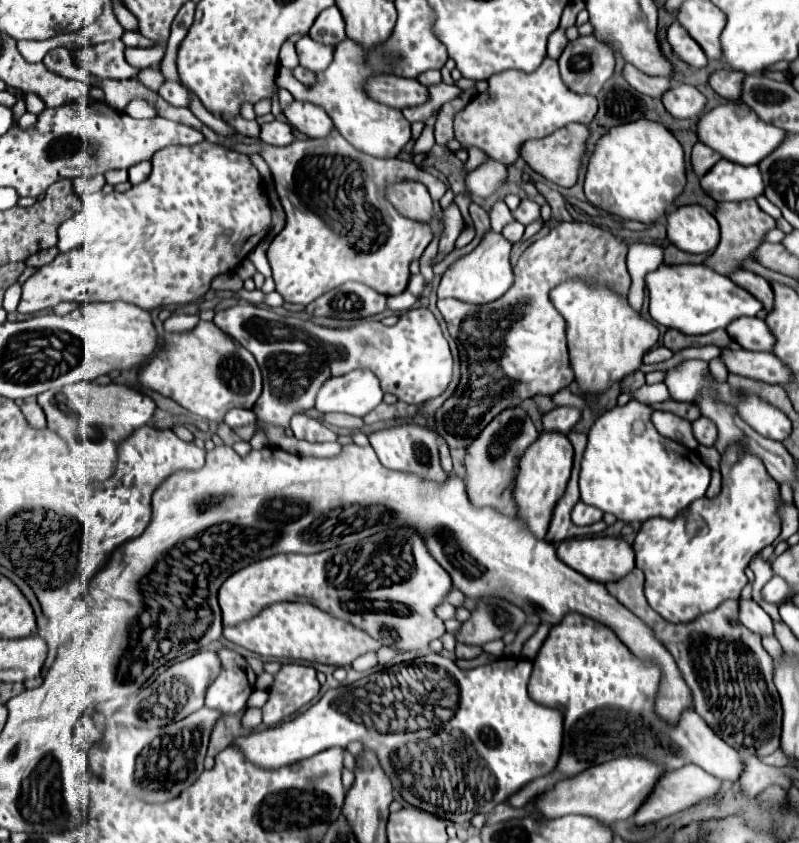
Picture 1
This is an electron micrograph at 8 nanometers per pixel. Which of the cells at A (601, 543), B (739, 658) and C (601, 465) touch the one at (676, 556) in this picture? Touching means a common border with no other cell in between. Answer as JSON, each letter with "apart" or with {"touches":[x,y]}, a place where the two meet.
{"A":{"touches":[634,555]},"B":{"touches":[669,620]},"C":{"touches":[676,515]}}

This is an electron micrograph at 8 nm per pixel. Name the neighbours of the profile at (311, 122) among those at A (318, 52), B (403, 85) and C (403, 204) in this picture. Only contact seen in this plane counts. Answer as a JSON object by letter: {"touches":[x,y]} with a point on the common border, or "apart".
{"A":"apart","B":"apart","C":"apart"}

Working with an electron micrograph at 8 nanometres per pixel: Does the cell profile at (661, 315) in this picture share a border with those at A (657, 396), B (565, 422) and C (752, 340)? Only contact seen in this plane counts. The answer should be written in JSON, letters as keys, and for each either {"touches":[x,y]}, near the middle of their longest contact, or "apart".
{"A":"apart","B":"apart","C":{"touches":[740,317]}}

